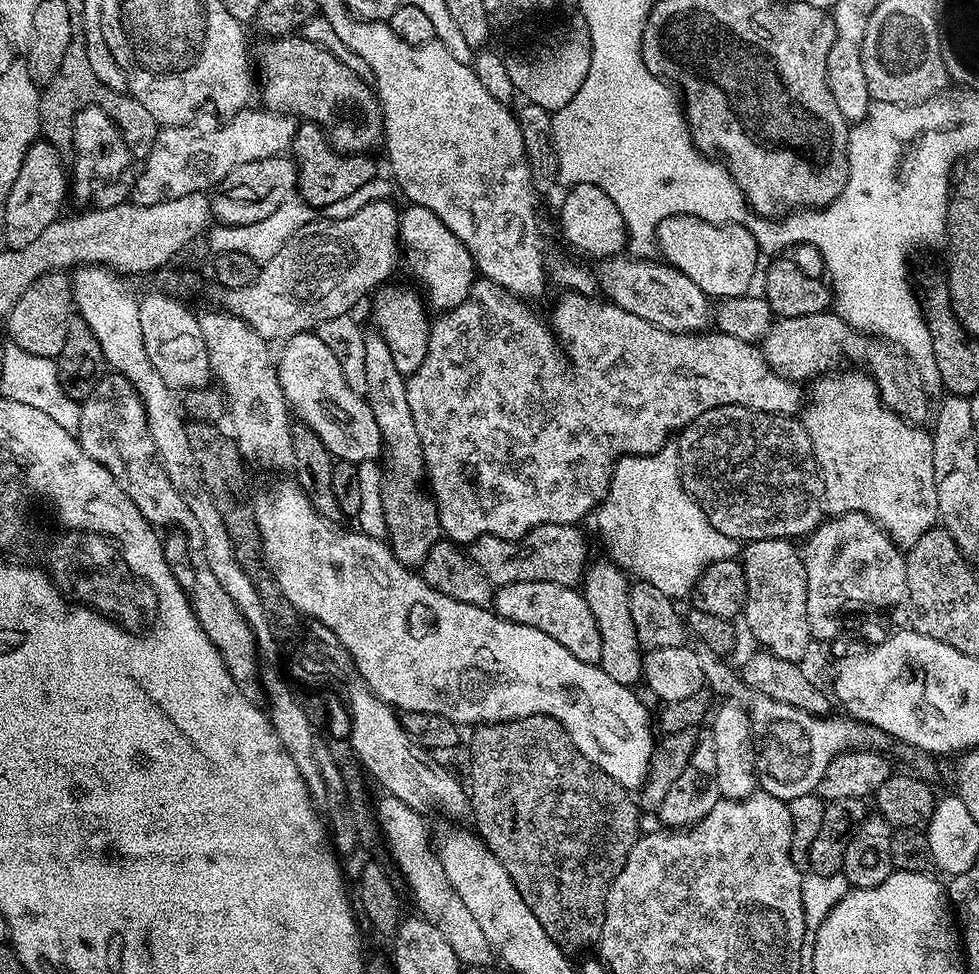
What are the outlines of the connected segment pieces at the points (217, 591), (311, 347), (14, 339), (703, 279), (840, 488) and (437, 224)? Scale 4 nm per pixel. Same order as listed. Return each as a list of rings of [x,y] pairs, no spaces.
[[[193,555],[192,561],[196,567],[196,585],[190,593],[190,599],[198,622],[206,638],[210,638],[218,654],[222,654],[222,662],[226,662],[226,670],[230,670],[230,678],[234,678],[234,686],[238,686],[242,698],[260,704],[265,699],[265,695],[261,688],[255,634],[252,633],[243,614],[239,612],[238,606],[234,604],[234,600],[226,594],[226,590],[222,588],[218,579],[214,578],[214,573],[210,570],[203,555]]]
[[[310,331],[291,337],[283,348],[284,353],[278,356],[276,373],[295,419],[310,426],[336,460],[357,466],[367,460],[376,460],[382,452],[378,422],[374,414],[370,414],[370,406],[363,395],[348,388],[342,368],[330,347],[315,331]]]
[[[47,272],[38,277],[18,298],[14,310],[6,317],[11,343],[29,351],[30,354],[55,358],[66,342],[66,330],[74,315],[72,282],[64,272]]]
[[[671,216],[656,228],[654,244],[667,263],[686,274],[709,298],[743,296],[751,289],[752,271],[762,255],[757,233],[744,227],[748,226],[740,222],[712,224],[701,216]]]
[[[858,370],[852,371],[856,372],[826,374],[815,379],[811,385],[811,387],[813,386],[812,396],[810,392],[810,399],[807,401],[806,407],[802,412],[802,423],[804,429],[808,432],[807,440],[812,444],[812,455],[815,463],[820,465],[820,476],[824,479],[824,502],[827,511],[832,516],[841,516],[847,512],[861,512],[862,514],[866,514],[887,532],[894,543],[900,545],[901,549],[907,550],[914,546],[914,542],[918,542],[918,538],[922,538],[922,534],[926,534],[926,530],[937,527],[940,518],[940,511],[938,510],[938,486],[936,485],[936,471],[934,470],[932,433],[928,430],[923,432],[922,429],[915,428],[912,425],[915,423],[909,422],[901,413],[892,411],[881,400],[880,392],[877,390],[875,380],[872,379],[871,375]]]
[[[408,204],[405,209],[400,212],[400,243],[406,256],[408,252],[409,270],[424,287],[422,292],[427,303],[440,308],[436,310],[458,306],[472,291],[474,283],[474,265],[466,246],[450,231],[446,222],[442,222],[438,214],[426,210],[426,206]]]

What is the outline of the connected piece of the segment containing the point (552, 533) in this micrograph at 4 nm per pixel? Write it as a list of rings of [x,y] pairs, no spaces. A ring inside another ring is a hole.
[[[543,524],[519,540],[483,536],[470,546],[470,559],[493,586],[514,582],[558,582],[567,588],[579,585],[590,563],[588,540],[575,524]]]

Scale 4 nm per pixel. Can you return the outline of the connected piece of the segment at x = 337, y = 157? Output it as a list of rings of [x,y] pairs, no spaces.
[[[304,122],[297,127],[290,155],[296,162],[296,186],[299,199],[309,209],[325,210],[331,203],[347,198],[356,190],[378,176],[376,164],[368,154],[345,154],[337,152],[328,142],[320,125]]]

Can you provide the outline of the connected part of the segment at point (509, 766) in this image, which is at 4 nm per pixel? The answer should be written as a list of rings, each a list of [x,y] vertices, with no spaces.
[[[531,716],[521,720],[511,720],[505,724],[481,724],[473,732],[476,733],[473,734],[472,741],[468,744],[468,760],[472,763],[470,817],[472,816],[473,822],[476,823],[475,835],[483,840],[484,845],[494,854],[494,858],[498,858],[498,862],[504,867],[506,874],[510,874],[518,894],[522,894],[526,906],[530,906],[530,910],[534,910],[534,918],[538,918],[538,922],[542,922],[542,930],[546,930],[546,934],[554,943],[559,944],[565,950],[588,948],[591,944],[592,947],[599,945],[610,886],[614,882],[614,878],[618,878],[622,866],[626,866],[630,850],[642,835],[642,827],[640,828],[642,812],[637,801],[633,797],[632,800],[628,797],[631,796],[629,789],[614,782],[614,778],[610,778],[602,770],[595,768],[584,757],[570,742],[566,730],[554,718]]]

